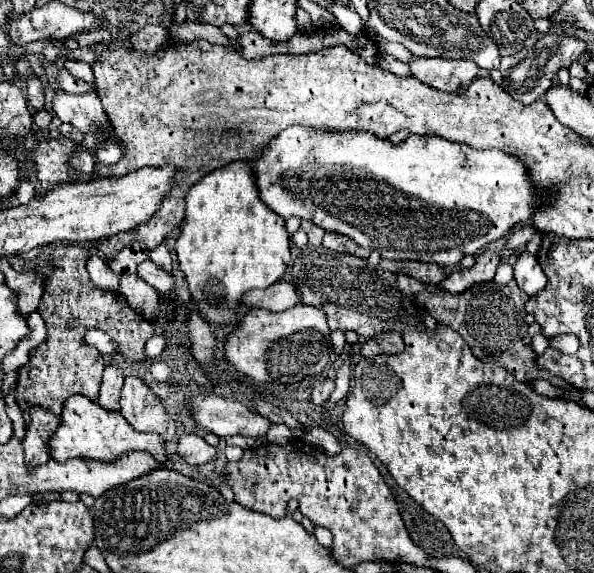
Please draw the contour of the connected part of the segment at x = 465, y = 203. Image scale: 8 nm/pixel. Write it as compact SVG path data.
M289 126L283 132L279 132L261 152L257 160L251 160L253 176L257 182L259 198L263 204L267 204L273 212L277 212L283 218L297 216L303 220L313 220L327 232L341 232L345 236L351 236L359 246L369 250L379 250L383 258L389 260L421 260L421 262L433 262L439 266L455 266L461 262L467 254L477 254L487 244L503 238L515 224L527 222L533 218L537 208L543 206L545 196L537 190L537 184L529 176L529 168L513 154L501 152L501 150L475 150L463 142L449 142L441 136L415 136L409 134L399 144L393 144L387 138L379 138L373 132L367 130L355 130L355 132L337 132L337 130L321 130L321 128L309 128L309 126Z

